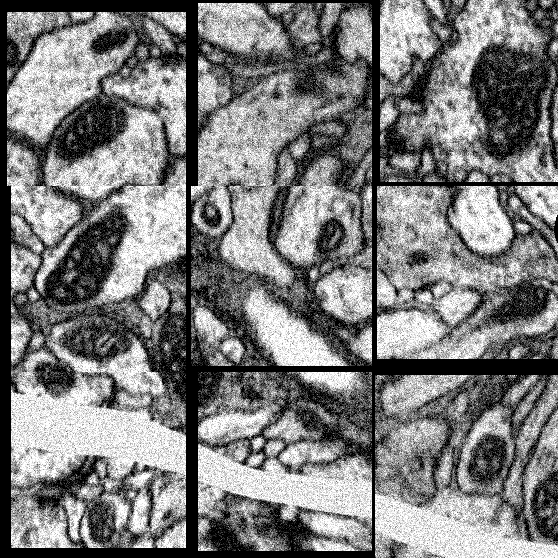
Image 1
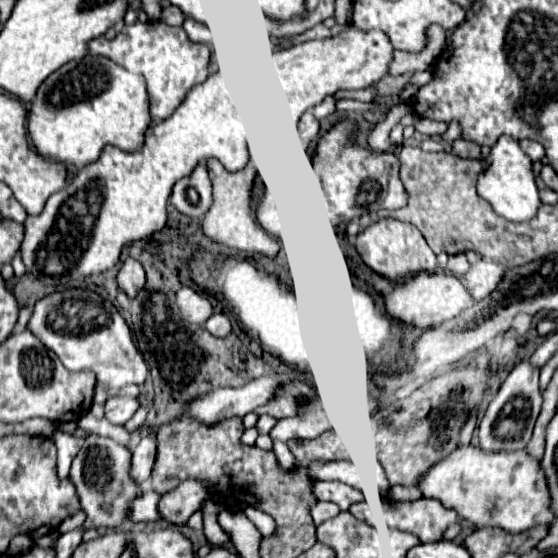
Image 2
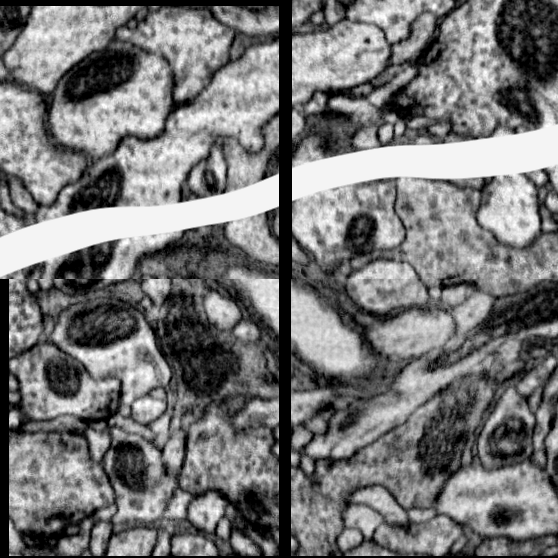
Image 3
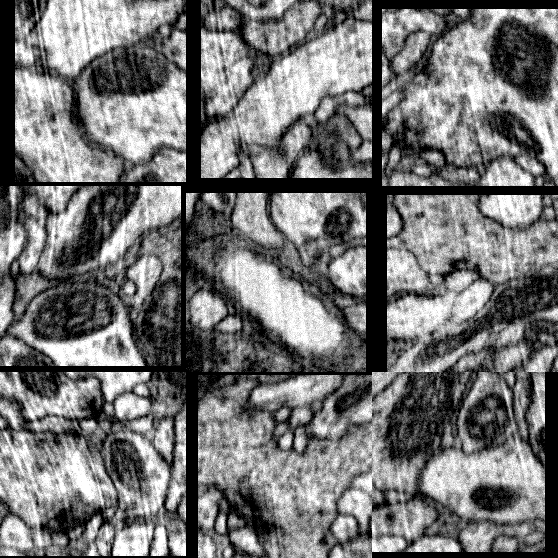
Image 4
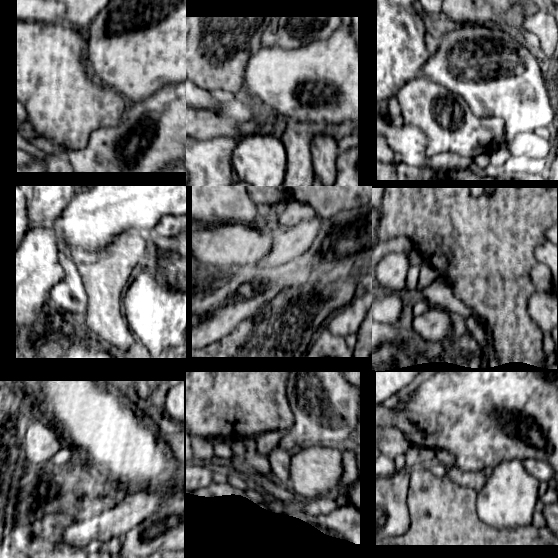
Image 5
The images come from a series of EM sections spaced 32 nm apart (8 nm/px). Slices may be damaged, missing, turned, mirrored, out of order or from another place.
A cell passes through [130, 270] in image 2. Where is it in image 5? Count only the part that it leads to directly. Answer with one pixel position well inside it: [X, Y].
[544, 27]

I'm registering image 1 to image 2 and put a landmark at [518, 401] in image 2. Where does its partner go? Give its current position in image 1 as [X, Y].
[491, 447]

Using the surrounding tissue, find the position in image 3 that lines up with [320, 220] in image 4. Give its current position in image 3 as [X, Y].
[340, 229]

